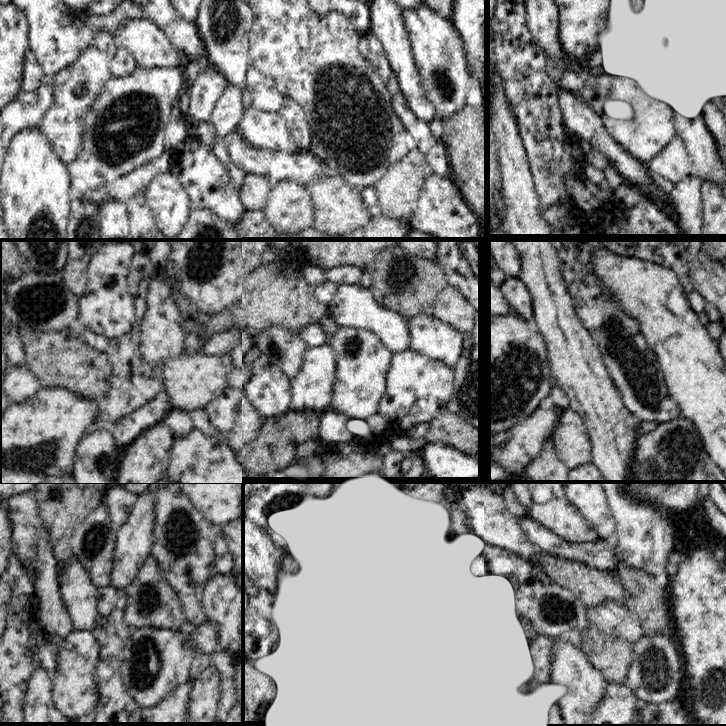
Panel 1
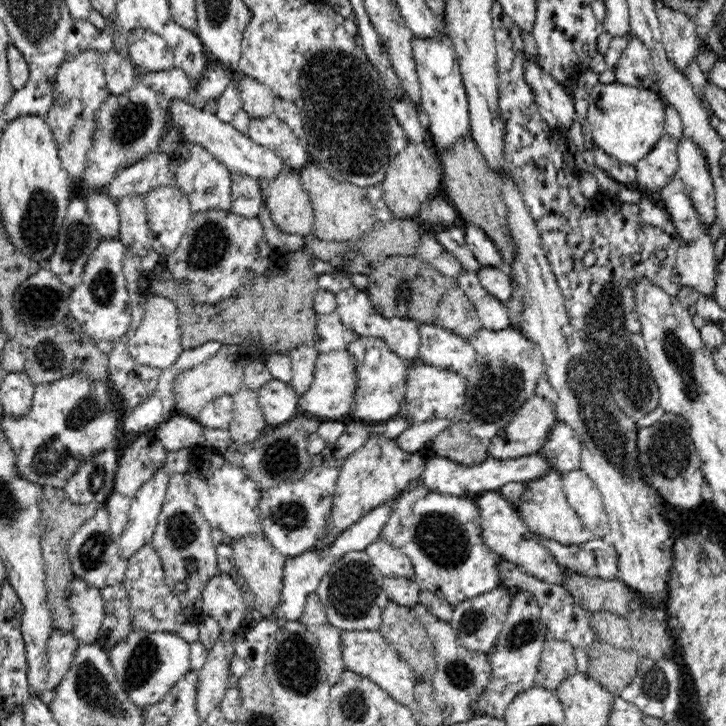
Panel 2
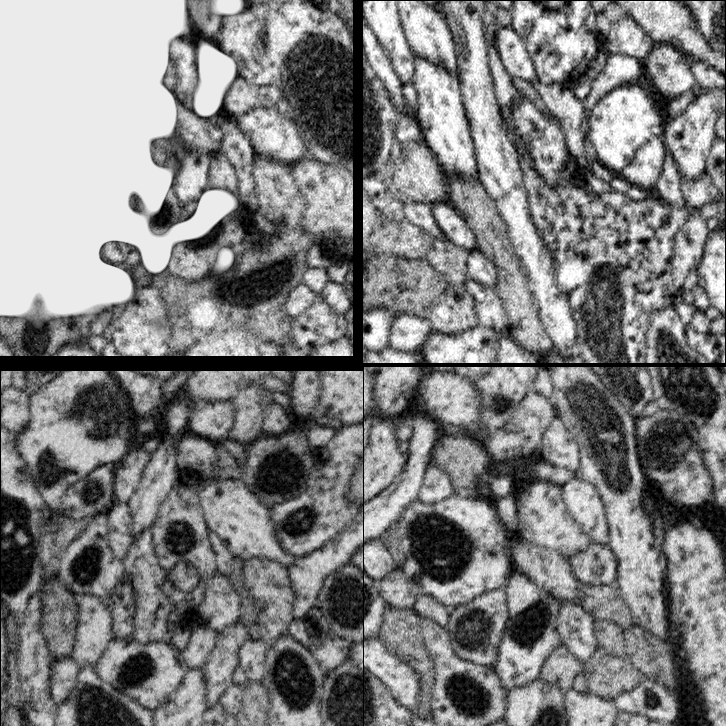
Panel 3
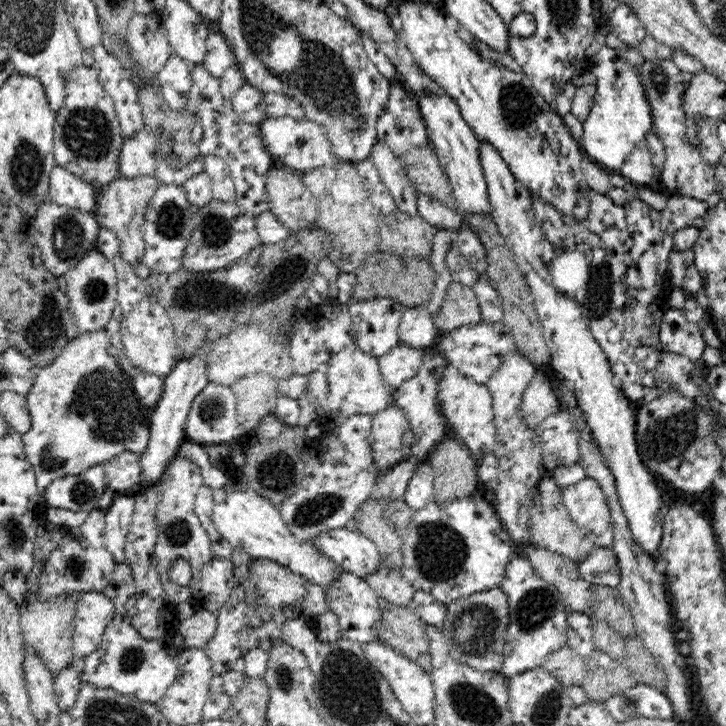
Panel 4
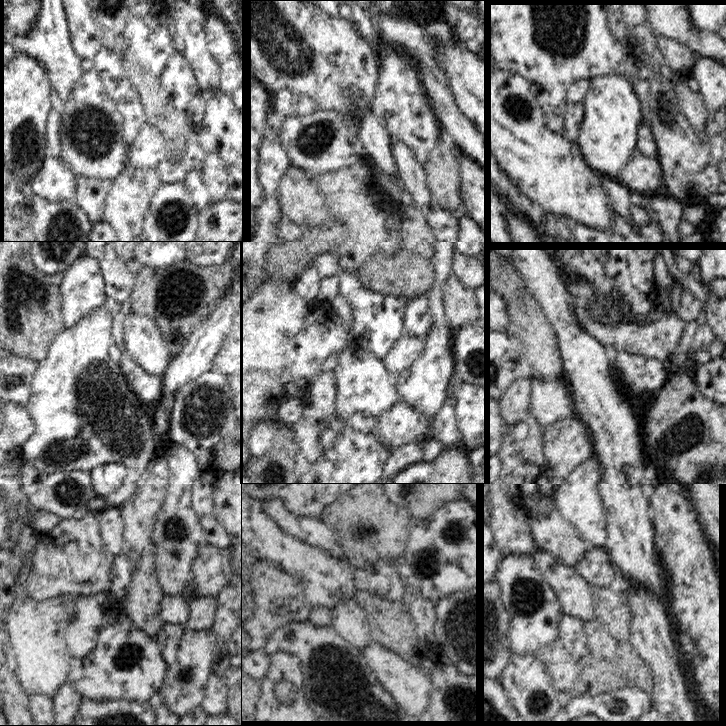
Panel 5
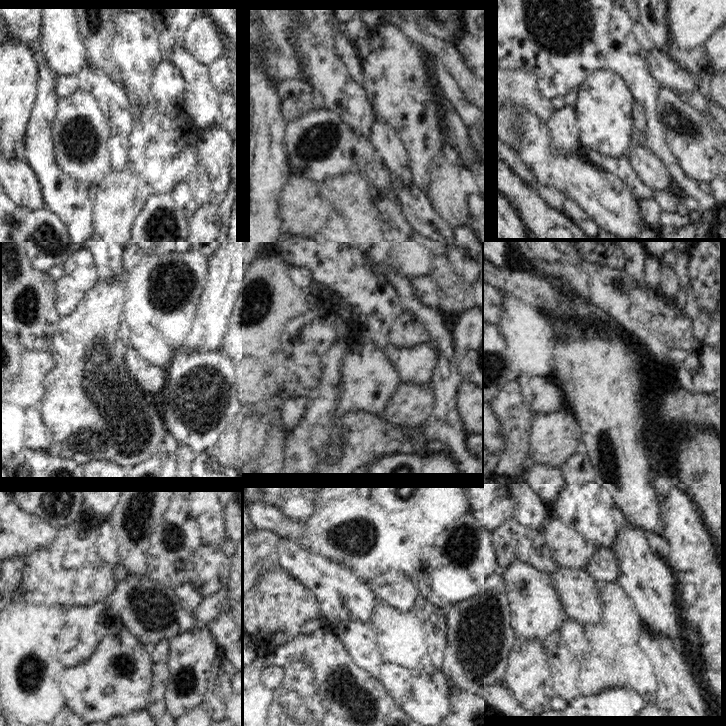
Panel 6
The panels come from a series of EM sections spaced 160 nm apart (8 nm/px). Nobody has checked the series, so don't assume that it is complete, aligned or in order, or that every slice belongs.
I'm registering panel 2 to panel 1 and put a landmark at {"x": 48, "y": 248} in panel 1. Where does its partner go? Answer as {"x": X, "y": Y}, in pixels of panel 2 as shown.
{"x": 47, "y": 249}

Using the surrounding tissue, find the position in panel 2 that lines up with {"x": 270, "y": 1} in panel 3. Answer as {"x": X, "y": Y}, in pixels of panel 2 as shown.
{"x": 281, "y": 9}

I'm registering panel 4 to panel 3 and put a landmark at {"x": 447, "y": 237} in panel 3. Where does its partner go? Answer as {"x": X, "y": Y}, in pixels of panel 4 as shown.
{"x": 448, "y": 236}

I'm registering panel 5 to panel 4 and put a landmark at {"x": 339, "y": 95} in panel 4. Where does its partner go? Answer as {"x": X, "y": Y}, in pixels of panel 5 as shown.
{"x": 347, "y": 96}

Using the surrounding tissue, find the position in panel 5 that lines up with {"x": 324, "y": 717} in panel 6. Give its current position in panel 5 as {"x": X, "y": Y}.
{"x": 313, "y": 708}

